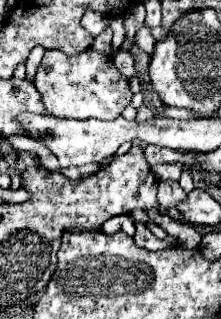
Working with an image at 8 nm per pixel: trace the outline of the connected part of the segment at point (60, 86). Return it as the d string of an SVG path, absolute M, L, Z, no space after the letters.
M94 49L80 55L46 51L38 67L38 73L34 77L34 85L42 95L42 103L46 111L54 117L112 119L112 117L118 117L132 99L128 79L118 73L110 57Z

